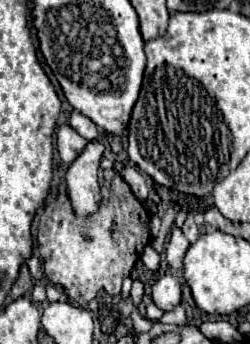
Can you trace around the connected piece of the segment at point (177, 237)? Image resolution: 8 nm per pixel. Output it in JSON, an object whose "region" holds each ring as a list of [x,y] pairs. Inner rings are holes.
{"region":[[[172,228],[172,236],[170,236],[170,242],[166,246],[166,260],[168,260],[168,266],[172,270],[182,270],[182,258],[188,250],[190,242],[184,238],[182,230],[180,228]]]}

